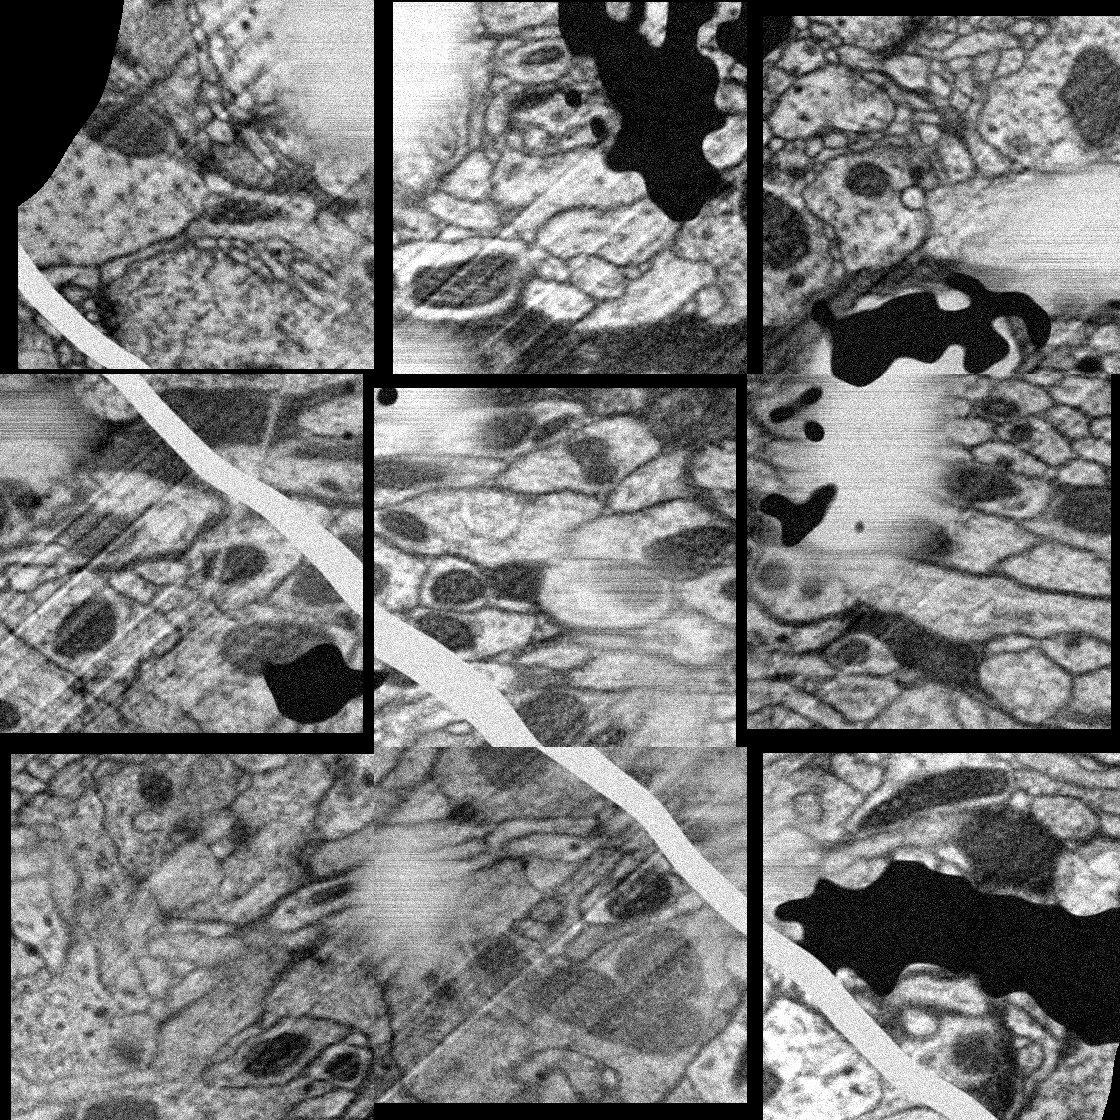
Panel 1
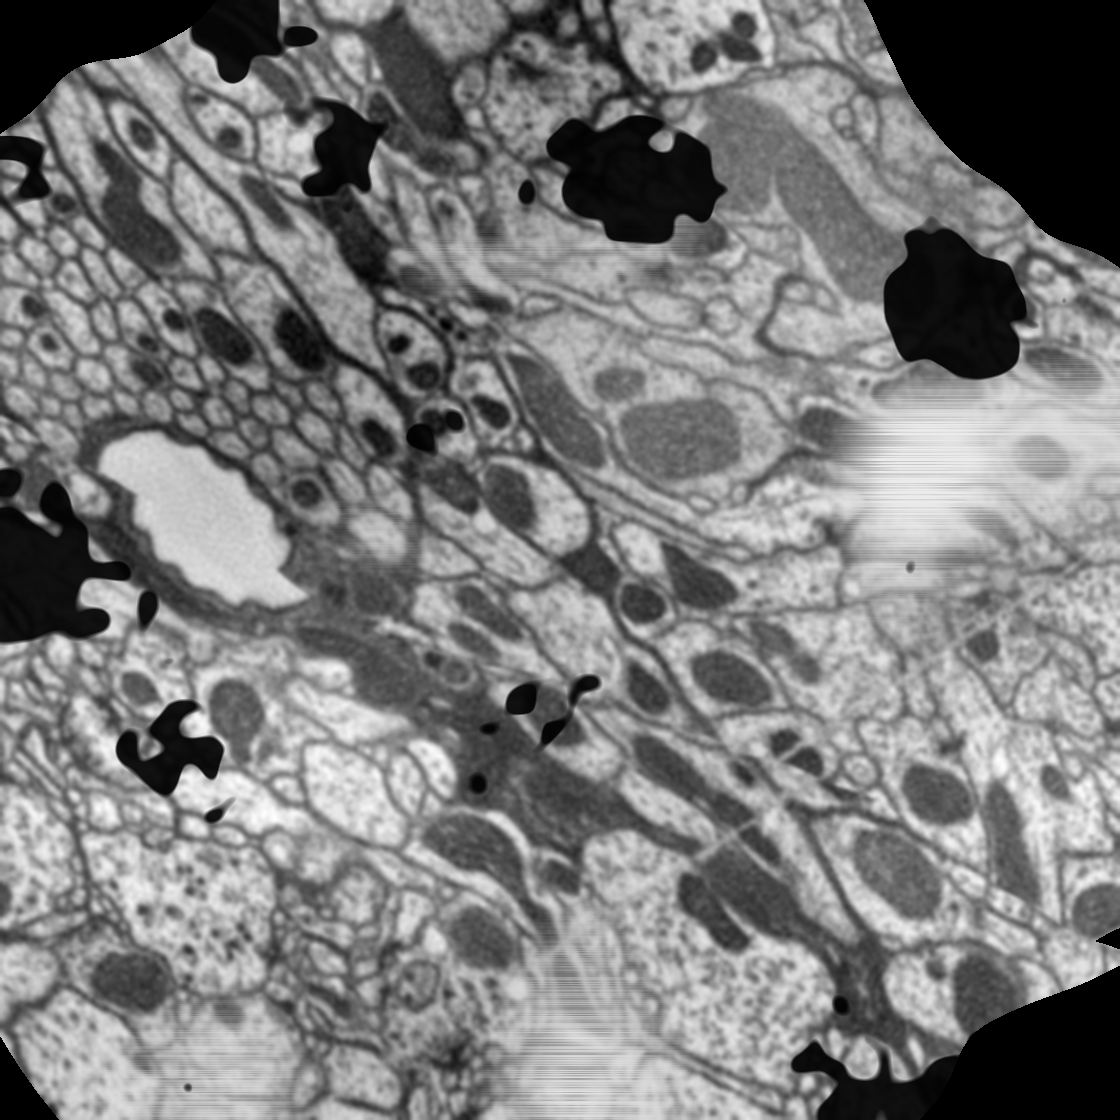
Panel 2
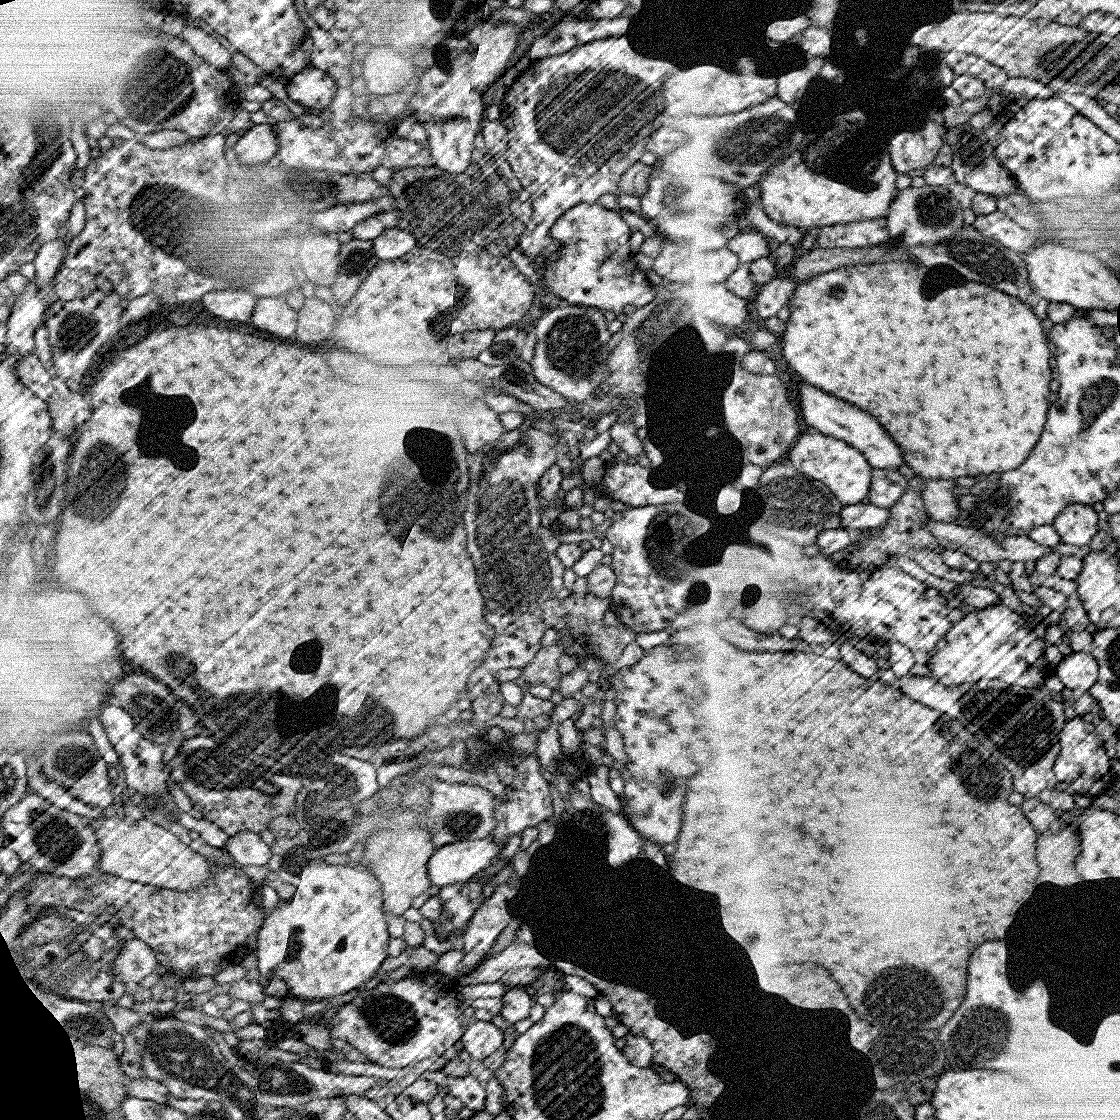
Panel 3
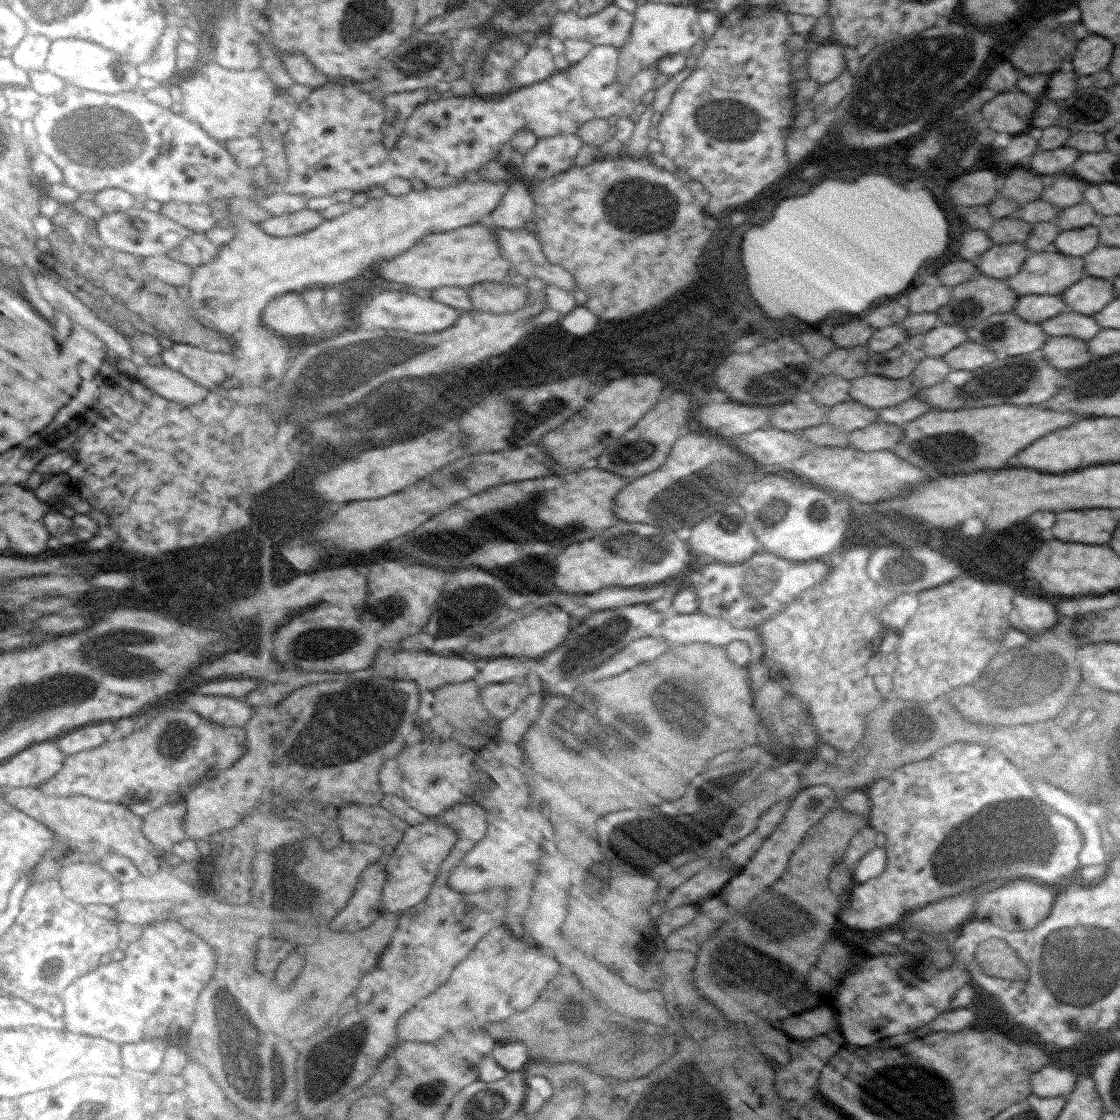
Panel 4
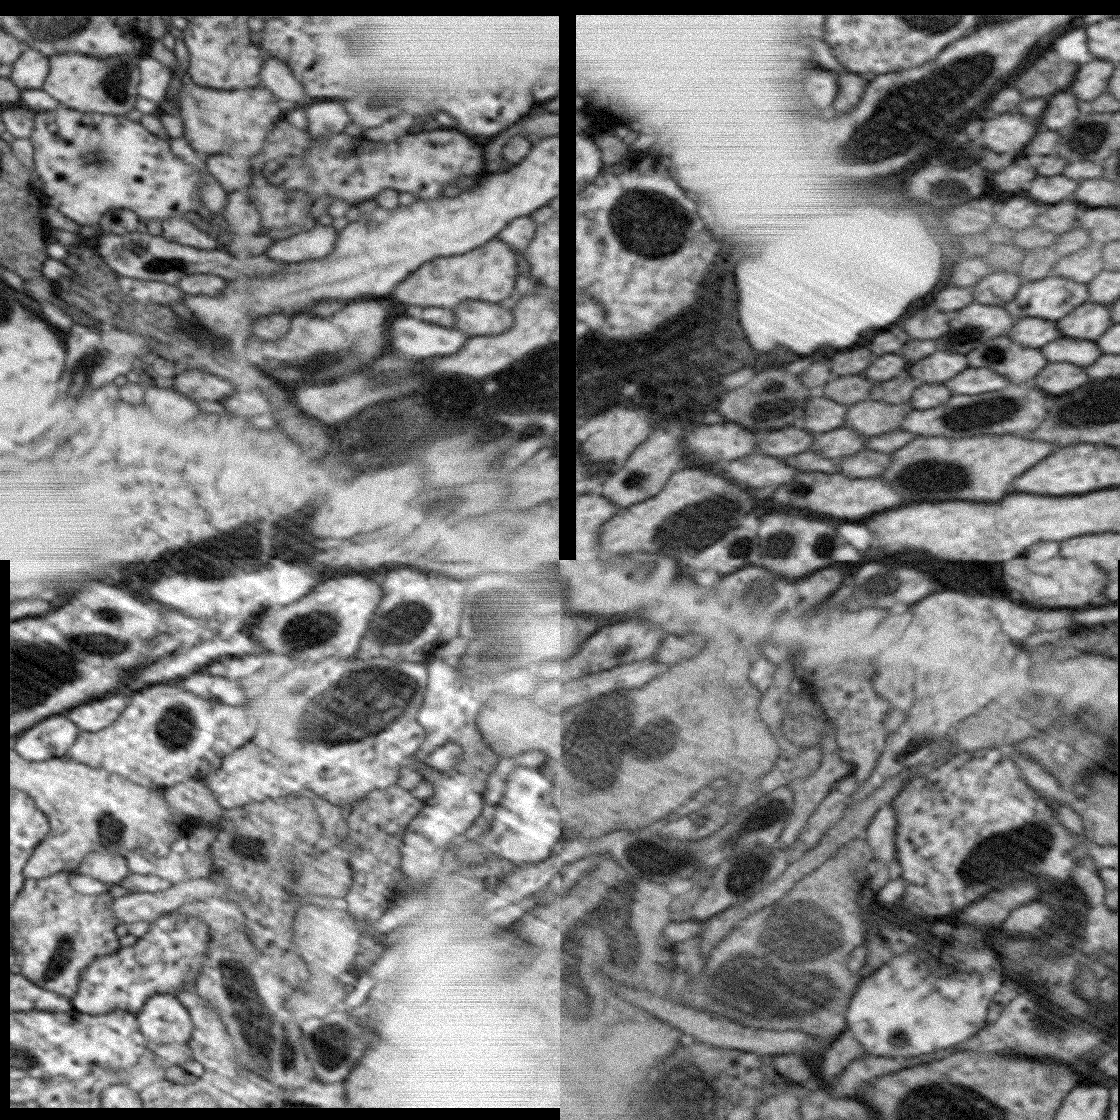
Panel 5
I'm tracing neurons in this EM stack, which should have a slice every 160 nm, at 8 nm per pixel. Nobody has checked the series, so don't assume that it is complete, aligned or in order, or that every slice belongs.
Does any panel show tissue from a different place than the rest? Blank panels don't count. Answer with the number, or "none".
3

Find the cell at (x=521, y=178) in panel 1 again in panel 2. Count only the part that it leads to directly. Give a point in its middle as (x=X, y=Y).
(x=227, y=794)

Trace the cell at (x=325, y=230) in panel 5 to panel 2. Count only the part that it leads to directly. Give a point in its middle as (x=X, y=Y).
(x=415, y=905)

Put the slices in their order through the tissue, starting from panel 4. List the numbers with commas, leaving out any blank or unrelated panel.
4, 5, 1, 2

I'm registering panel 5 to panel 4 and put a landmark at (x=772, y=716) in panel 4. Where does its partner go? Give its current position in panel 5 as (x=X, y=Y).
(x=794, y=731)

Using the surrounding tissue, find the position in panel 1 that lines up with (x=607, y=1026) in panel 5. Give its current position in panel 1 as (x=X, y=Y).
(x=461, y=1002)

